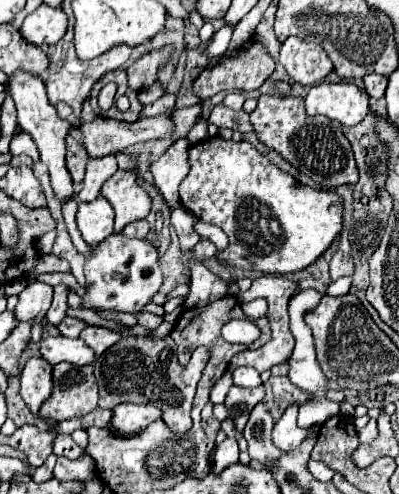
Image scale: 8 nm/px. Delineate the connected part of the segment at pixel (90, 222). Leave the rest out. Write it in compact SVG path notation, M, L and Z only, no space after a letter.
M98 197L90 203L78 205L76 223L78 223L78 231L82 233L82 239L88 245L96 245L112 233L114 211L106 199Z

